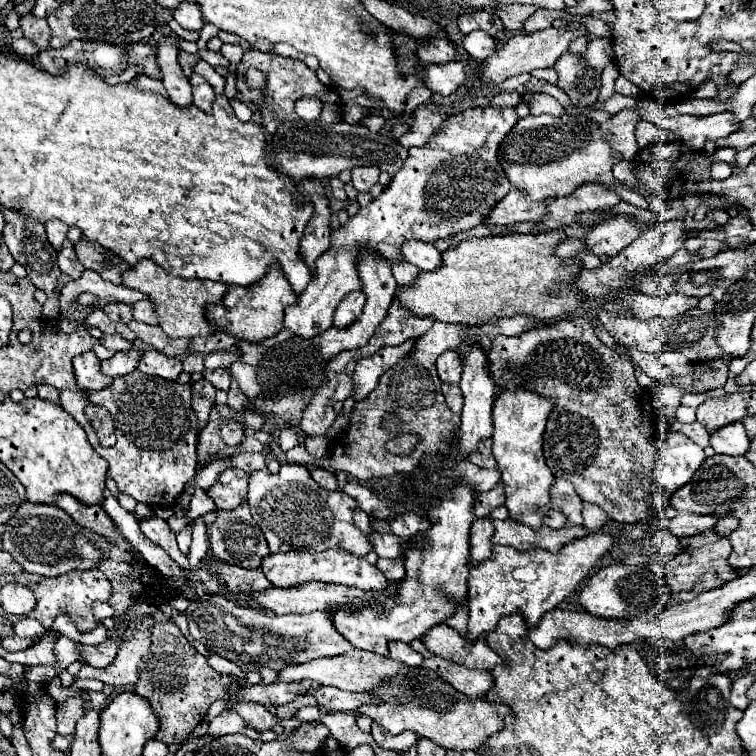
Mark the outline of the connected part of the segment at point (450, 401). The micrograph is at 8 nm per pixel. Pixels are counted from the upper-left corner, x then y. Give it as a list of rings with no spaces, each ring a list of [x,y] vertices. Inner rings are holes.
[[[444,384],[442,386],[442,394],[446,398],[446,406],[454,414],[460,414],[462,412],[462,390],[456,384]]]

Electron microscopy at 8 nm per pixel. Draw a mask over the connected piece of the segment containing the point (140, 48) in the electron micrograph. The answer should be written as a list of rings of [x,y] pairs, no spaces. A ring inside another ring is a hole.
[[[130,44],[128,48],[128,62],[130,64],[138,64],[140,66],[140,74],[152,76],[152,78],[160,78],[158,70],[156,70],[156,56],[154,56],[154,48],[150,44]]]

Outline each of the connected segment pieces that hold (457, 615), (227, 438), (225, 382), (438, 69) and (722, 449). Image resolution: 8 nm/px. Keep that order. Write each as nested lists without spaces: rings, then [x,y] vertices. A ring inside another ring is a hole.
[[[458,606],[458,612],[454,612],[454,616],[446,620],[446,624],[450,628],[454,628],[460,636],[466,634],[466,622],[468,622],[468,608],[466,606]]]
[[[222,420],[220,422],[220,438],[228,444],[228,446],[240,446],[242,438],[244,438],[244,428],[240,422],[234,420]]]
[[[224,368],[204,370],[202,376],[204,376],[204,380],[208,380],[216,390],[224,390],[224,392],[228,392],[228,386],[230,386],[230,374],[228,374]]]
[[[448,62],[448,64],[430,64],[424,68],[424,86],[430,88],[434,94],[450,96],[456,88],[468,82],[462,62]]]
[[[732,422],[710,434],[710,446],[716,454],[728,456],[744,456],[748,452],[748,436],[742,422]]]

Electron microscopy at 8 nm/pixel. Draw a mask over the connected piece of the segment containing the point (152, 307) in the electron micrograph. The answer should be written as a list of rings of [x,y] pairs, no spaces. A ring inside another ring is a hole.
[[[140,300],[134,306],[134,320],[136,322],[144,322],[144,324],[158,324],[158,316],[156,316],[156,304],[152,300]]]

